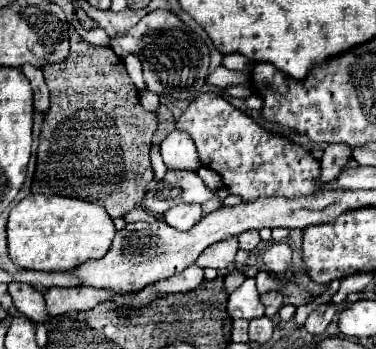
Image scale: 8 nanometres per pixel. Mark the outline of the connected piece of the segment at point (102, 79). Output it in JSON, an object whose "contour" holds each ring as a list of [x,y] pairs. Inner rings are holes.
{"contour":[[[70,26],[70,54],[58,64],[46,64],[44,78],[50,88],[50,108],[44,114],[42,134],[38,144],[38,162],[32,180],[32,194],[58,194],[72,196],[86,202],[98,202],[106,208],[112,218],[122,218],[134,210],[144,194],[146,186],[152,182],[154,172],[150,166],[148,150],[152,144],[152,134],[158,126],[156,116],[142,108],[138,100],[138,90],[124,70],[124,62],[108,46],[92,46],[84,42],[78,32]]]}

